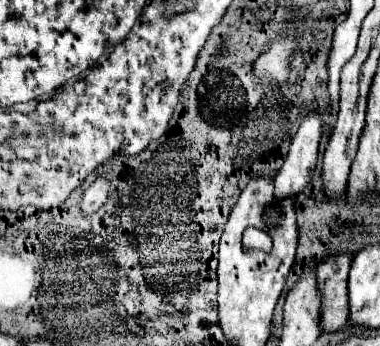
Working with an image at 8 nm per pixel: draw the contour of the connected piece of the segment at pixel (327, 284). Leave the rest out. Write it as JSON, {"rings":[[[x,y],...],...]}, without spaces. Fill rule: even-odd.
{"rings":[[[352,252],[332,254],[324,258],[318,268],[318,288],[322,288],[322,330],[338,330],[348,322],[348,270],[352,266]]]}

